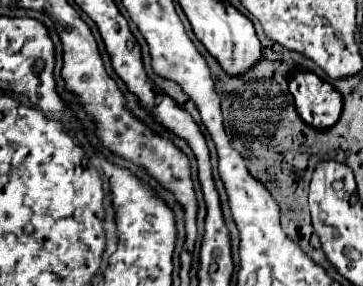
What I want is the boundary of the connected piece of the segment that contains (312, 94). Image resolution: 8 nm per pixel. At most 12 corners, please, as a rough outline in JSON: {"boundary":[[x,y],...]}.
{"boundary":[[300,67],[288,83],[298,115],[316,129],[338,121],[342,95]]}

